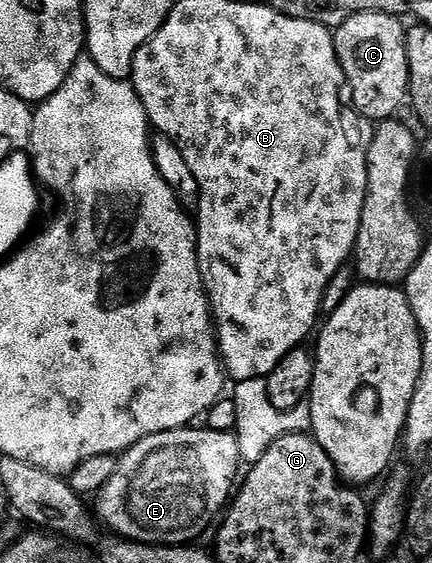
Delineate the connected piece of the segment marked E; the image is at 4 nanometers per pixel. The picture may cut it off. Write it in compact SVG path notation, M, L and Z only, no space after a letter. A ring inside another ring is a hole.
M189 426L147 436L117 459L110 482L106 482L106 486L95 493L95 515L105 529L128 540L137 540L143 544L191 545L199 541L204 531L213 527L217 517L225 511L234 492L232 479L236 476L236 467L241 467L241 464L234 431L215 432L205 426Z

